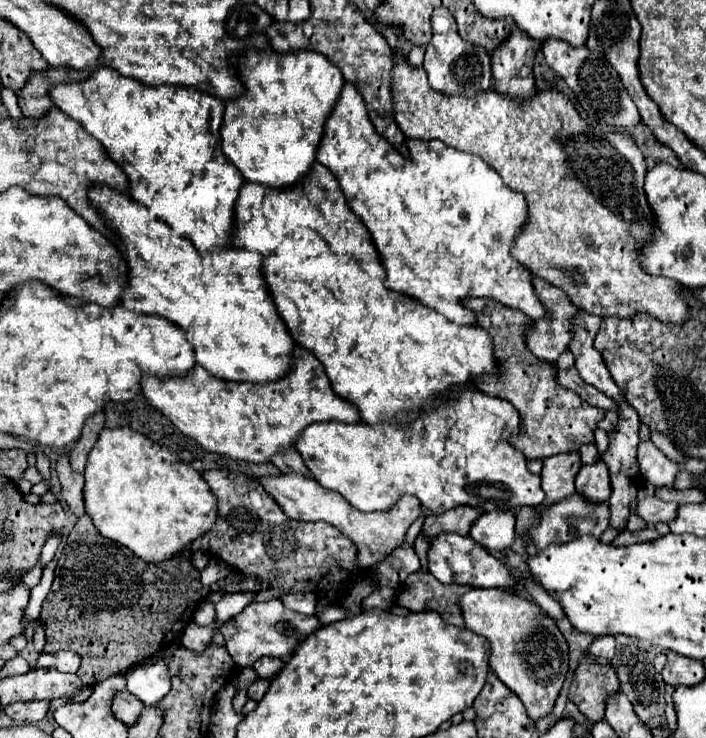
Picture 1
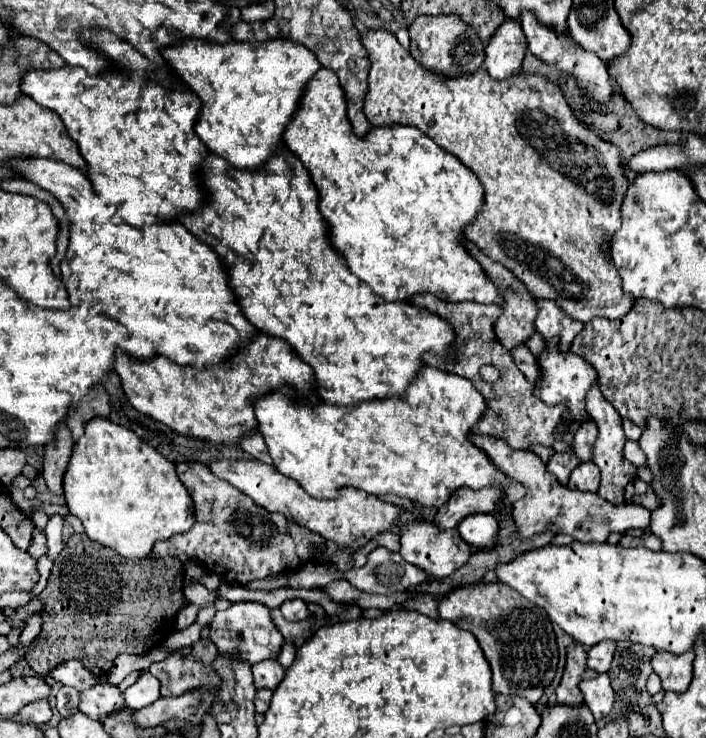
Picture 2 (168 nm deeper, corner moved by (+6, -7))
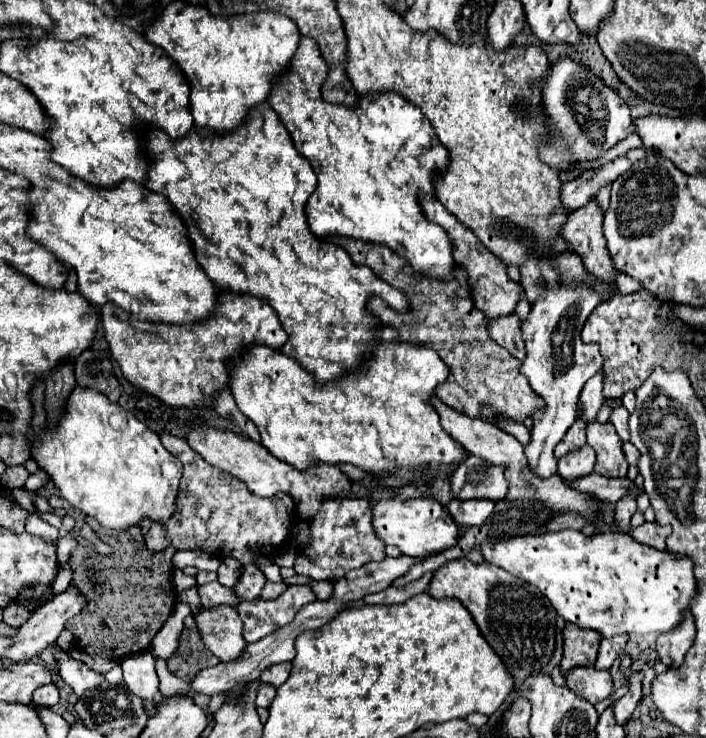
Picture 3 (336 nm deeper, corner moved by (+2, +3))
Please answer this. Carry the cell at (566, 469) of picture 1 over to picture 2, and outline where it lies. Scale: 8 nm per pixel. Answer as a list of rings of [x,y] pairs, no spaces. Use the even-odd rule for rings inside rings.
[[[567,450],[563,454],[553,454],[547,462],[547,470],[557,478],[559,484],[567,486],[571,472],[579,466],[579,458],[573,454],[573,450]]]

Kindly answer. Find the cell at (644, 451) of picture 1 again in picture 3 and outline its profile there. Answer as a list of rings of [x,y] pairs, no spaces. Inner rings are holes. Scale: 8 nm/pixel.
[[[613,404],[611,406],[611,416],[609,416],[609,424],[615,426],[619,438],[623,442],[629,440],[629,428],[627,428],[627,418],[629,418],[629,412],[621,406],[621,404]]]

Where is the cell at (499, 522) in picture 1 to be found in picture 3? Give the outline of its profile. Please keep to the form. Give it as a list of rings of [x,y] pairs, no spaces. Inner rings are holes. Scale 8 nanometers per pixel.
[[[451,500],[447,504],[449,514],[457,520],[457,526],[481,526],[493,512],[491,500]]]

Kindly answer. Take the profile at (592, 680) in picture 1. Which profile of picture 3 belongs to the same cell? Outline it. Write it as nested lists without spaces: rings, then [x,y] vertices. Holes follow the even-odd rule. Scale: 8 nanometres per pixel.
[[[567,624],[563,628],[563,638],[565,638],[565,652],[561,660],[561,670],[563,674],[569,672],[571,668],[577,666],[593,666],[601,642],[601,634],[593,630],[583,630],[575,624]]]

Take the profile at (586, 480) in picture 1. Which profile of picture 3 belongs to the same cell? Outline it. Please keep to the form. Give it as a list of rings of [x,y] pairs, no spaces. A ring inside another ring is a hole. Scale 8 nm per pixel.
[[[581,446],[569,452],[565,458],[559,458],[559,474],[565,480],[575,480],[593,472],[595,466],[595,452],[589,446]]]

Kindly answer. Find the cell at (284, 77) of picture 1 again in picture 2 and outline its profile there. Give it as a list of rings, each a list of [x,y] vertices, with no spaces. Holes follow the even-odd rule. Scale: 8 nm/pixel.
[[[185,40],[161,50],[161,54],[203,100],[201,116],[195,124],[197,136],[213,154],[239,170],[257,170],[277,154],[285,144],[285,126],[301,104],[309,80],[321,68],[317,58],[293,40],[229,44]]]

